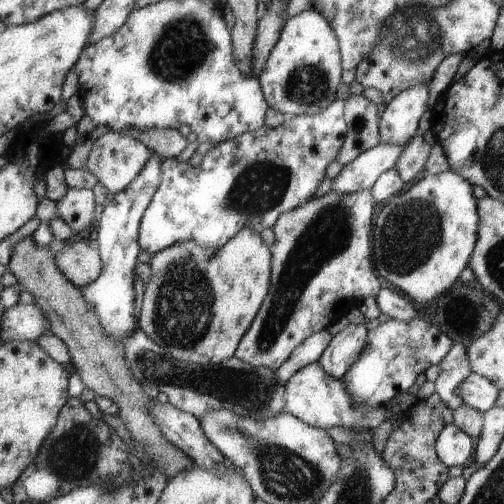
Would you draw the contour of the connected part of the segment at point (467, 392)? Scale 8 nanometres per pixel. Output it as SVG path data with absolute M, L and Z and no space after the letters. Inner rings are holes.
M471 371L459 387L459 392L464 403L485 413L495 406L500 389L485 376Z

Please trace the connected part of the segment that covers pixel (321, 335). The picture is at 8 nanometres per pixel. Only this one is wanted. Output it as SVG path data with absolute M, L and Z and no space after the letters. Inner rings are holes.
M326 328L304 340L303 343L300 343L299 346L295 348L294 354L274 371L279 383L285 385L286 381L295 372L298 372L298 370L304 368L306 365L316 363L331 340L332 334L330 334Z

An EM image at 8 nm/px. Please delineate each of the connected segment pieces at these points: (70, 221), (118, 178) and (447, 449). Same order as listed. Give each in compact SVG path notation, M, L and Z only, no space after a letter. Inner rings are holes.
M67 188L67 193L56 203L56 214L71 228L74 238L94 220L96 200L92 190Z
M116 130L104 134L95 141L84 168L95 174L100 184L108 188L108 192L115 195L126 190L140 176L152 155L153 152L143 141L136 140L135 137L124 135Z
M455 424L444 427L440 431L438 442L435 443L439 459L448 468L454 468L454 466L465 467L464 462L472 456L472 452L475 452L474 446L476 444L470 438L469 433L465 433Z

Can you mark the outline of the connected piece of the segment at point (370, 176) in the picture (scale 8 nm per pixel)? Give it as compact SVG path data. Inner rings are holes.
M378 143L354 160L351 160L332 179L331 190L343 195L371 189L384 172L394 168L403 152L403 146Z

